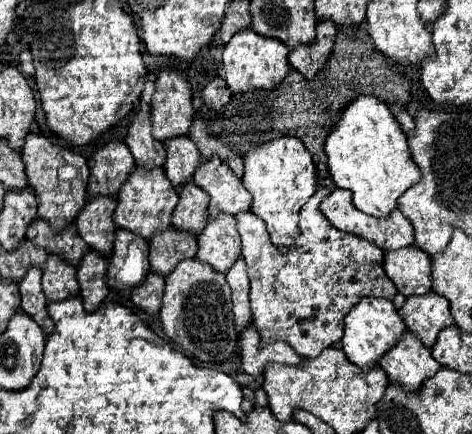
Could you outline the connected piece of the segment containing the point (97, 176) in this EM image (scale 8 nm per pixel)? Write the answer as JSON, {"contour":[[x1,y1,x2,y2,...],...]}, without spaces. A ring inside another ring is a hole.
{"contour":[[109,142,97,148,93,156,93,168,89,178,89,198,111,196,117,198,125,178,135,168,135,160,123,142]]}

